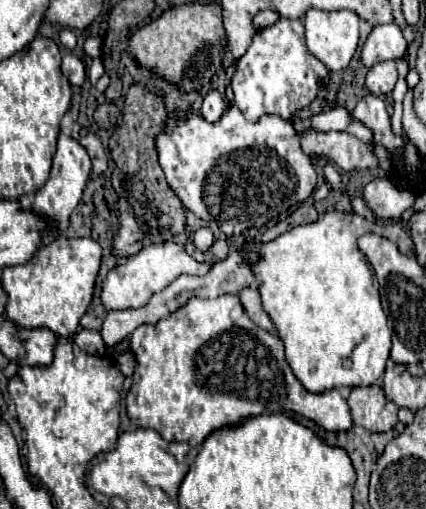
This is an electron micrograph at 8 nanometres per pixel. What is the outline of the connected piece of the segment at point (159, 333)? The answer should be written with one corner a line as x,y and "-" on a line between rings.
224,294
214,300
192,298
184,308
172,312
158,324
138,326
130,336
130,348
136,356
134,384
126,398
130,422
140,428
156,430
168,442
188,442
194,448
218,428
272,410
292,410
314,420
324,430
340,432
350,430
352,426
350,408
338,390
326,390
322,394
308,392
292,374
292,368
284,358
282,340
276,334
258,328
244,312
238,296

